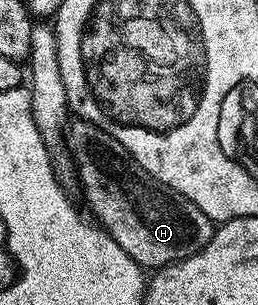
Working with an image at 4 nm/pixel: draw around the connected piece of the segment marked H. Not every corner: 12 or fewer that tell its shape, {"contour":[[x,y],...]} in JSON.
{"contour":[[110,132],[67,138],[91,217],[155,272],[206,248],[206,212]]}

